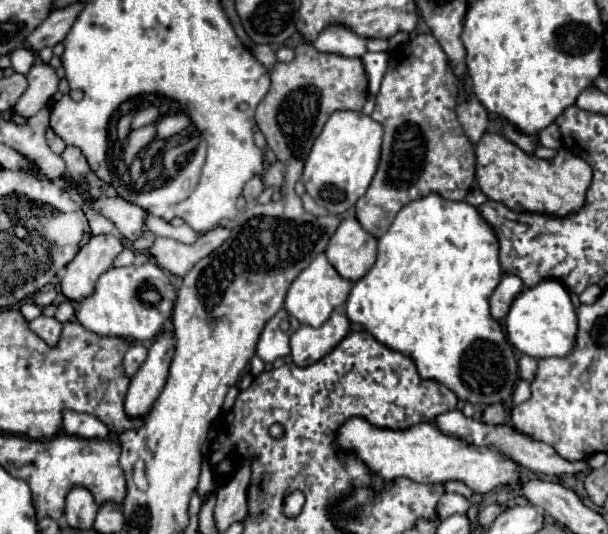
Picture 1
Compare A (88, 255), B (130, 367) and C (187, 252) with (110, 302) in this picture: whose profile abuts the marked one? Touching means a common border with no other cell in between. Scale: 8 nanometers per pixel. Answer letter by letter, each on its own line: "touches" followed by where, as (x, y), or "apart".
A: touches (95, 285)
B: touches (140, 341)
C: touches (161, 268)

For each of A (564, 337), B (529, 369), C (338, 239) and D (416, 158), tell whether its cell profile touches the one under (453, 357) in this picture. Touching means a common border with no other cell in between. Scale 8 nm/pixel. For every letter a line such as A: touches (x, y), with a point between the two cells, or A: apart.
A: touches (508, 339)
B: touches (517, 366)
C: touches (371, 265)
D: touches (414, 200)

